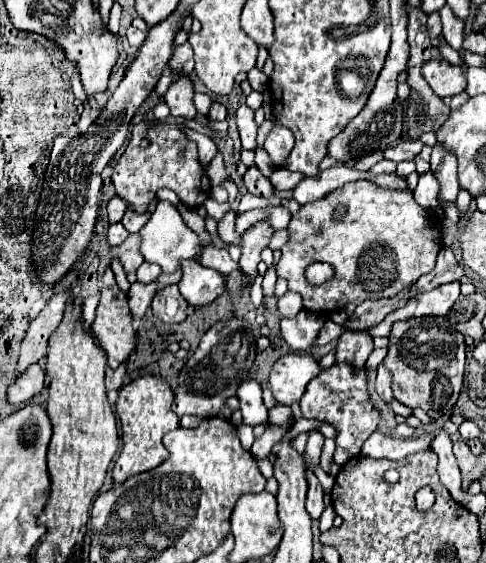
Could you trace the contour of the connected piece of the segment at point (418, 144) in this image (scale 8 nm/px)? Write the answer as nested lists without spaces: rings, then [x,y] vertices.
[[[400,141],[398,145],[394,147],[388,147],[384,151],[384,159],[392,159],[396,163],[404,161],[404,159],[414,159],[422,149],[422,141]]]

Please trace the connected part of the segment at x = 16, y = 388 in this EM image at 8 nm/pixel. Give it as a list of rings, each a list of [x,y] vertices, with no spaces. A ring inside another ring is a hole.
[[[36,363],[30,365],[10,387],[8,387],[8,401],[14,405],[28,403],[34,395],[44,389],[44,369]]]

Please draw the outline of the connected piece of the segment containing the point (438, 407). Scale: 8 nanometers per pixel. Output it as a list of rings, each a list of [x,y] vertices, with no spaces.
[[[412,317],[408,321],[396,321],[392,325],[388,343],[388,353],[384,357],[384,367],[392,373],[392,391],[394,399],[406,407],[420,407],[428,417],[448,415],[460,395],[464,367],[466,367],[466,343],[464,335],[456,333],[456,327],[446,317]]]

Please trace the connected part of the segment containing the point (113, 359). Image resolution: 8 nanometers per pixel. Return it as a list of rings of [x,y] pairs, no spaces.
[[[110,269],[102,277],[102,295],[92,331],[96,333],[102,349],[106,351],[108,365],[112,369],[124,363],[136,347],[136,333],[132,329],[128,297],[120,291]]]

